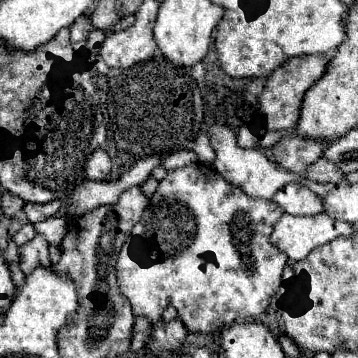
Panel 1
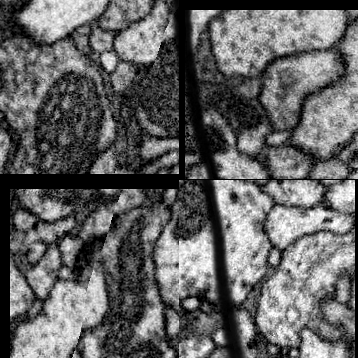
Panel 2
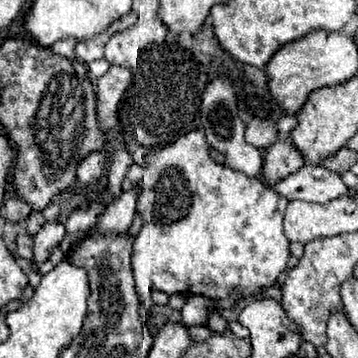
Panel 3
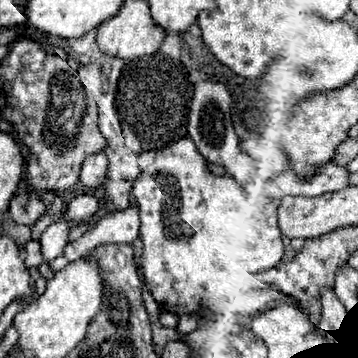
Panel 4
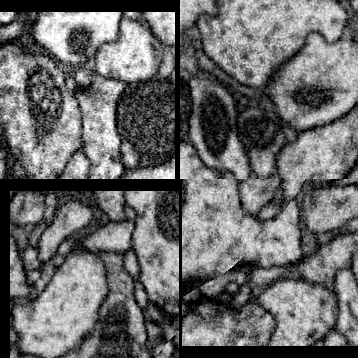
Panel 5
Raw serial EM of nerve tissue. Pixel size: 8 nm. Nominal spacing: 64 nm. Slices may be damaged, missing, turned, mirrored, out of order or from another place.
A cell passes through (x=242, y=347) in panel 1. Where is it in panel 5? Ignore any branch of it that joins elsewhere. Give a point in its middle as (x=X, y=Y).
(x=304, y=313)

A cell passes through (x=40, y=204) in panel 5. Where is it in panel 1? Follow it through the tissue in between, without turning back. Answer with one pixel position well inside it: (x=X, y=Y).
(x=11, y=205)

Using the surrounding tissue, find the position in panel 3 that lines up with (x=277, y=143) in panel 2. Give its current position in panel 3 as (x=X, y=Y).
(x=279, y=131)

